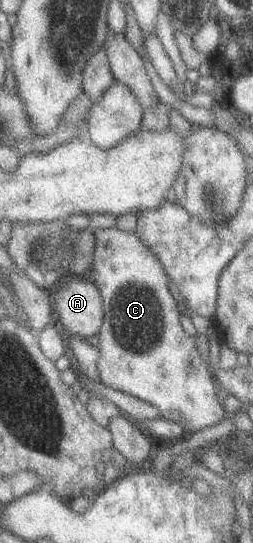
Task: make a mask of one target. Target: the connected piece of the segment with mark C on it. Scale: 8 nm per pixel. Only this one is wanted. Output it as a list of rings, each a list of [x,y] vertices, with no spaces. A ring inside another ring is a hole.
[[[114,226],[93,231],[92,235],[96,253],[92,256],[91,281],[99,291],[103,305],[103,321],[93,341],[98,352],[98,382],[155,407],[160,418],[180,425],[186,434],[223,421],[225,412],[219,388],[209,365],[206,367],[199,358],[194,338],[187,336],[179,324],[179,306],[168,291],[167,277],[159,261],[134,232],[125,232]]]

